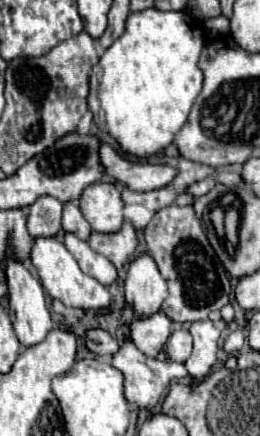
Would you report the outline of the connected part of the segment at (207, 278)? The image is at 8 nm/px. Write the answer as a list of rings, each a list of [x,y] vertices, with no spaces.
[[[169,205],[157,211],[153,219],[155,221],[151,221],[145,229],[147,251],[155,259],[163,279],[169,285],[169,297],[163,301],[161,311],[173,323],[195,323],[207,319],[211,311],[229,303],[231,283],[223,263],[217,259],[207,235],[203,233],[201,221],[195,217],[193,205]]]

